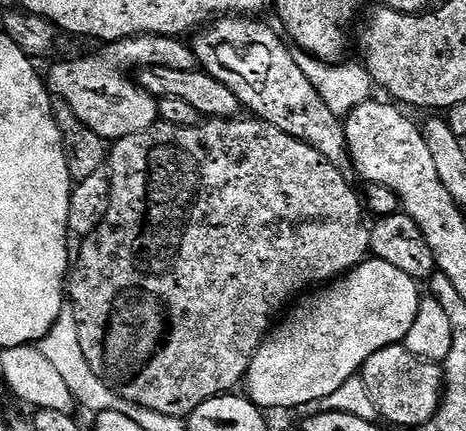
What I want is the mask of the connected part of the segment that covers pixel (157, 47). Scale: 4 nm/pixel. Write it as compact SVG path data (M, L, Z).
M144 33L108 42L99 55L61 61L45 73L45 84L52 96L65 99L78 121L106 141L116 141L125 135L137 135L159 121L158 100L145 92L125 73L129 68L140 69L145 65L174 65L177 71L198 68L194 50L174 37Z

